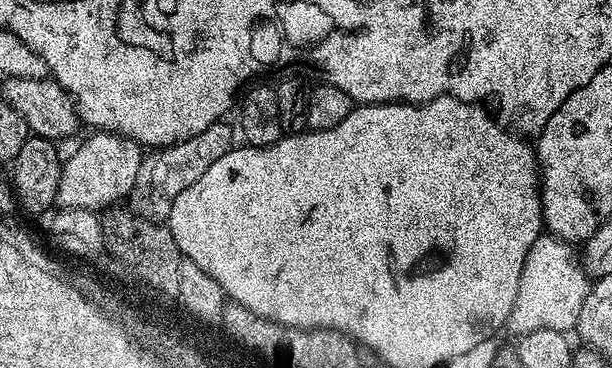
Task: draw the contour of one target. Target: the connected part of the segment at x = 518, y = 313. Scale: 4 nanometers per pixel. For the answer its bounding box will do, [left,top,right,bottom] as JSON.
[507,233,591,337]

